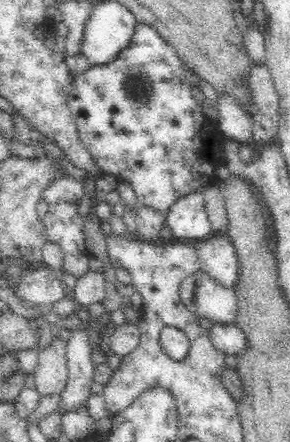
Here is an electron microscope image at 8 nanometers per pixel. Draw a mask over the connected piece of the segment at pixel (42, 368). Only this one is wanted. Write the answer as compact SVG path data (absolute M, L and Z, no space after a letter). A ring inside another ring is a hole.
M54 336L51 345L38 353L38 364L32 370L32 374L34 374L35 390L39 392L41 396L50 396L51 394L60 395L64 391L68 381L68 369L66 356L64 356L64 346L66 346L66 340Z

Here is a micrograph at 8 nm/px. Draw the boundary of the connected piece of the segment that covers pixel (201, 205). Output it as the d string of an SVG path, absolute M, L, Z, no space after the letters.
M192 192L176 200L165 213L164 224L176 238L206 239L213 232L207 215L203 194Z

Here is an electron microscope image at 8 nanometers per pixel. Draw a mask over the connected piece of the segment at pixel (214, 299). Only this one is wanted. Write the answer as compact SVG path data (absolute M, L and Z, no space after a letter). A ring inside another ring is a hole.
M202 269L182 279L179 295L184 306L198 318L208 318L212 323L233 323L236 318L236 291L226 288Z

